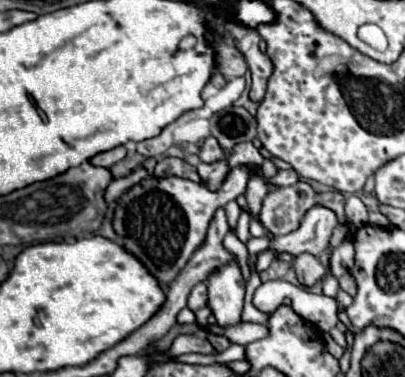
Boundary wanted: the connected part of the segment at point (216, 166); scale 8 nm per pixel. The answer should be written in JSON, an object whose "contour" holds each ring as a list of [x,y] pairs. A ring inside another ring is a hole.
{"contour":[[[226,159],[224,161],[218,161],[218,163],[198,163],[198,175],[202,179],[202,185],[210,191],[218,189],[224,181],[224,175],[228,173],[228,165],[226,165]]]}

